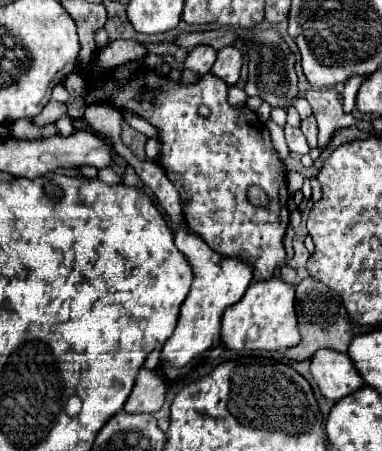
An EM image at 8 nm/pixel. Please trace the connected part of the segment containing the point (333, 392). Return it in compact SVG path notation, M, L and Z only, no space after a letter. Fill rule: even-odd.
M320 349L312 357L310 371L322 395L332 401L340 401L364 385L364 379L356 371L354 361L346 353L332 349Z

